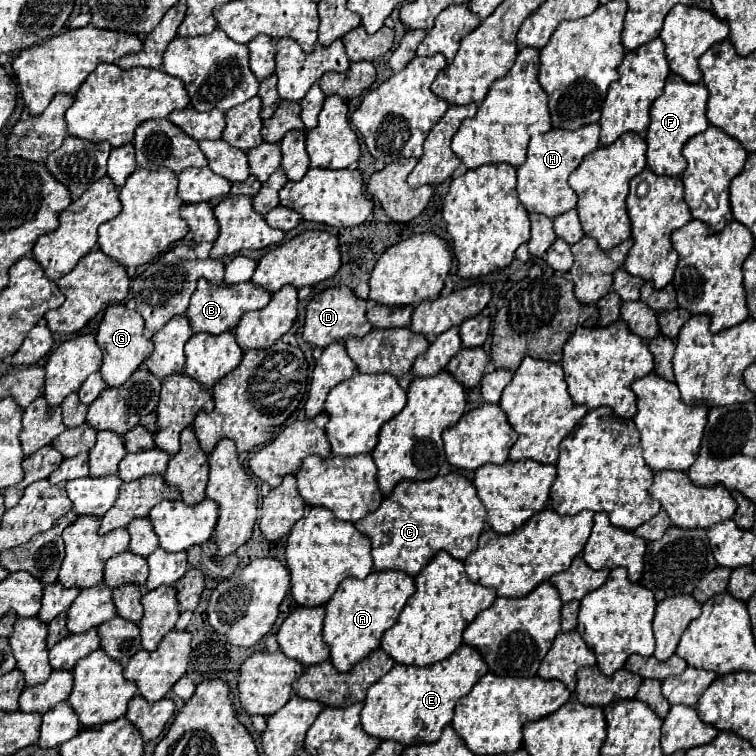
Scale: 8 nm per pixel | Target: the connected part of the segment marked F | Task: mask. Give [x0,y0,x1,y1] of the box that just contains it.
[646,73,708,177]

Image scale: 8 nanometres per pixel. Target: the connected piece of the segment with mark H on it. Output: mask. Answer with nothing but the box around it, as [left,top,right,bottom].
[516,123,600,219]

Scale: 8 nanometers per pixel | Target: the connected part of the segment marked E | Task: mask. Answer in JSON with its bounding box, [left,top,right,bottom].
[362,643,488,745]

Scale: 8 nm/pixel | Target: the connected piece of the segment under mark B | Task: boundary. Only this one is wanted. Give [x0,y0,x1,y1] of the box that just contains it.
[186,279,272,333]

